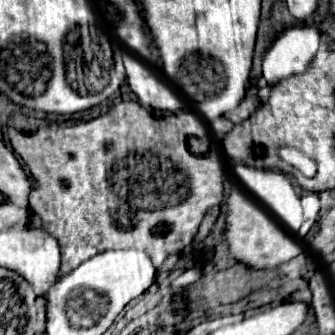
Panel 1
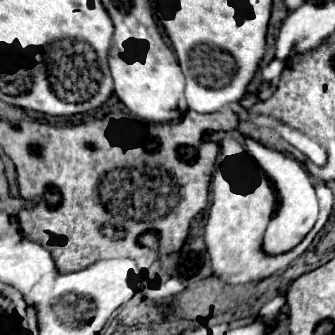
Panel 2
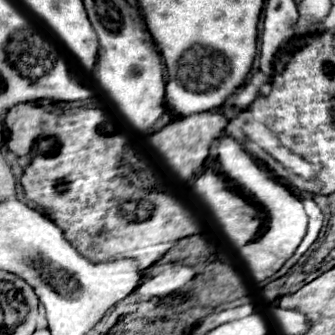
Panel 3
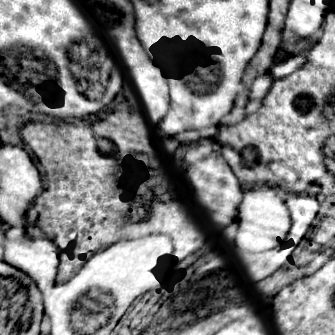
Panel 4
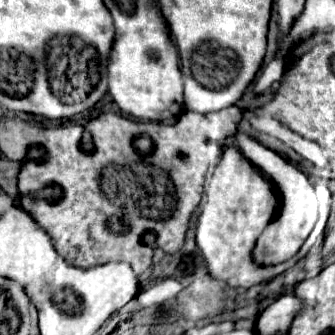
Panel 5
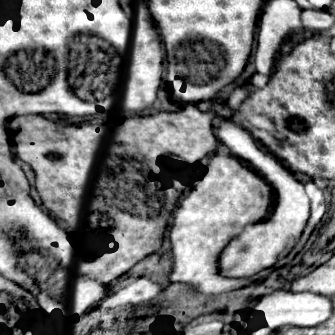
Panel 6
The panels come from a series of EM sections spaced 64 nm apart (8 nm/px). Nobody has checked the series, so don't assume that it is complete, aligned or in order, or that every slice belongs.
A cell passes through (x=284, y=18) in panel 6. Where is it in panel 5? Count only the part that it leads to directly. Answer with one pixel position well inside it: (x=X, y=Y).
(x=291, y=0)

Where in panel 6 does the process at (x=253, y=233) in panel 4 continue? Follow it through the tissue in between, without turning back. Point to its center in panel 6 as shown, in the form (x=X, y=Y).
(x=259, y=247)

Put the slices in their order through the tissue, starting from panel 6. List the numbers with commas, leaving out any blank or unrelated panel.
6, 3, 5, 2, 1, 4

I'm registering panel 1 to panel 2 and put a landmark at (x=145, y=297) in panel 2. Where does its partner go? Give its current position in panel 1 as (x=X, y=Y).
(x=154, y=293)

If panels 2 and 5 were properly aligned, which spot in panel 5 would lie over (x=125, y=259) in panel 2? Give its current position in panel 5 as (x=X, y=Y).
(x=126, y=258)

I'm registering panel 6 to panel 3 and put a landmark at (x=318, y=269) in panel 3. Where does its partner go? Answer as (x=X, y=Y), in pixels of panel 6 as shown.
(x=325, y=254)

